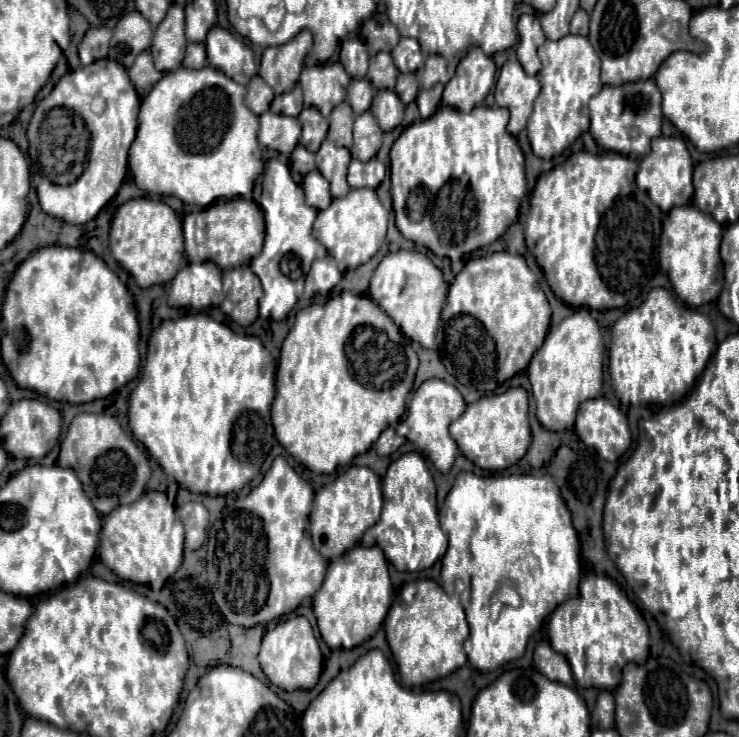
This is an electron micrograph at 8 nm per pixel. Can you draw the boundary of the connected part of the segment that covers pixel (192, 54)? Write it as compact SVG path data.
M187 44L187 52L183 58L185 68L203 68L205 66L205 44Z

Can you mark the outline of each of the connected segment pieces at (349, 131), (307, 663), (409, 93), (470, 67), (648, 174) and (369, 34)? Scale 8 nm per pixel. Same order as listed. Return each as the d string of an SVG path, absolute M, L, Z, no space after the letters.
M341 102L339 106L335 106L329 116L327 138L339 146L349 148L353 144L353 120L355 120L355 114L351 112L351 106L347 102Z
M295 616L289 620L279 622L271 630L265 632L259 652L259 664L269 682L281 690L295 692L295 690L309 690L319 682L323 656L319 644L313 636L313 628L305 616Z
M409 72L409 74L399 74L395 92L399 94L399 98L401 98L403 104L413 102L413 100L417 98L417 92L419 92L419 84L417 84L415 74L411 74L411 72Z
M471 48L469 54L457 64L455 76L445 84L441 103L461 112L471 112L471 108L483 104L495 84L496 74L497 66L493 58L483 54L481 48Z
M659 136L651 142L651 152L641 160L637 172L637 188L647 192L651 200L663 210L669 212L673 206L685 206L693 198L693 162L683 138Z
M375 14L367 22L363 22L361 38L367 44L369 54L375 56L377 52L391 52L401 36L385 14Z

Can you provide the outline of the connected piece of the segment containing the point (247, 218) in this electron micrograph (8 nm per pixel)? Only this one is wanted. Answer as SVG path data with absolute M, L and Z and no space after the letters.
M243 197L219 199L206 209L186 214L183 219L183 234L185 232L185 251L189 258L200 256L204 253L211 254L211 262L215 262L221 268L237 268L243 264L249 264L253 256L259 254L259 248L263 248L263 236L265 236L265 224L263 224L263 212L253 200L245 200Z

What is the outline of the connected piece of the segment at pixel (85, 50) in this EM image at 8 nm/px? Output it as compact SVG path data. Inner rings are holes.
M91 28L83 42L79 44L78 55L83 66L93 64L95 60L107 58L109 50L109 40L111 40L111 30L109 28Z

